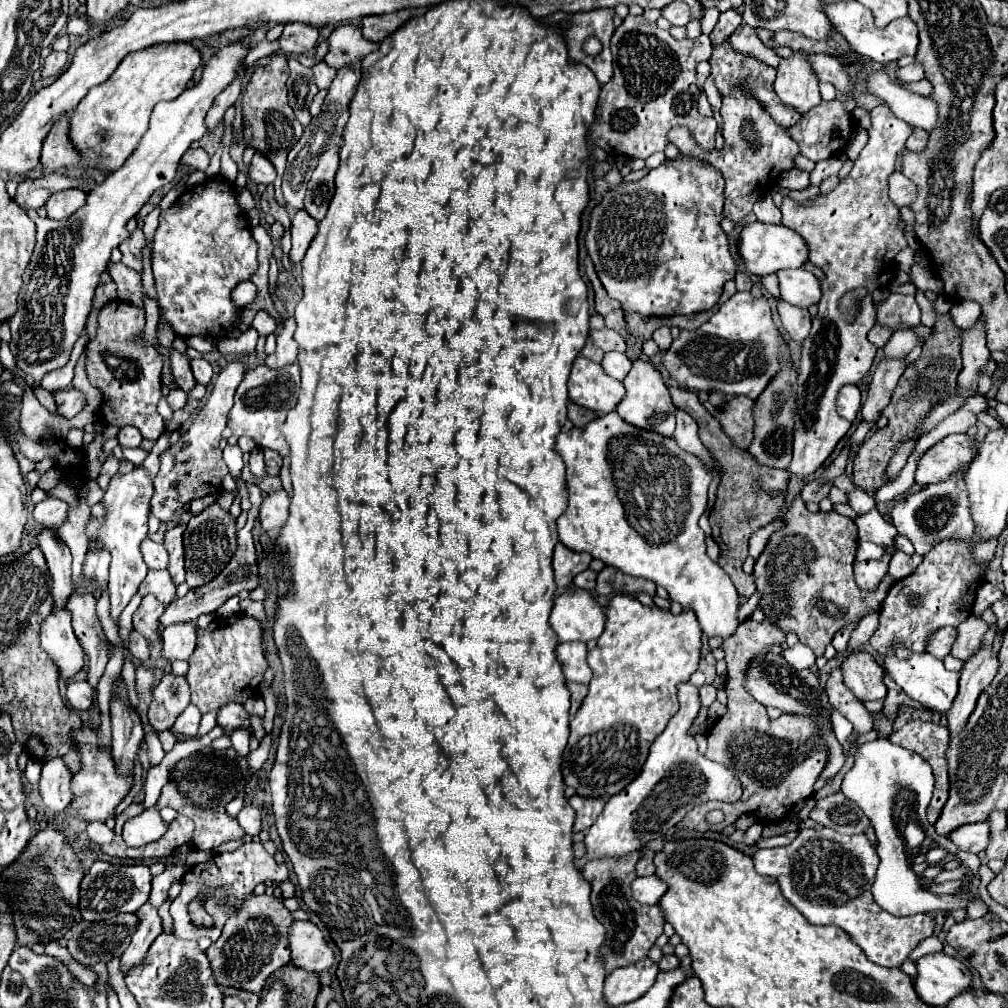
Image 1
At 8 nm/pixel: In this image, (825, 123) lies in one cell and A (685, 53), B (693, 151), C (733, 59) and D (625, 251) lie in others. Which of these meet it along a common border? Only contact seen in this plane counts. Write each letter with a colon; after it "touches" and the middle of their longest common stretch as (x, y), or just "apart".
A: apart
B: touches (794, 140)
C: touches (796, 122)
D: apart

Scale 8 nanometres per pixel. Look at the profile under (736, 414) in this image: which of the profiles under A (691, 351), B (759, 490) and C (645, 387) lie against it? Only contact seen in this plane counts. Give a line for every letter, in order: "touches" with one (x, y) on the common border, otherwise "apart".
A: touches (745, 396)
B: touches (729, 437)
C: apart

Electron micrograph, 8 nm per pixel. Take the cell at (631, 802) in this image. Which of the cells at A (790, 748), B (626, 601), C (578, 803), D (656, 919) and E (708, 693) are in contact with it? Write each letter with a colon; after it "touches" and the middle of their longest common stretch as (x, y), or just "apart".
A: touches (736, 777)
B: touches (654, 739)
C: touches (599, 815)
D: touches (609, 857)
E: touches (699, 698)

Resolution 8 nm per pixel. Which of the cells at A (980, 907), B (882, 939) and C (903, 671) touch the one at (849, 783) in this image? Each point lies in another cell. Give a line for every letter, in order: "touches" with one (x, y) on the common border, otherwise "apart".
A: touches (970, 900)
B: touches (878, 904)
C: apart

